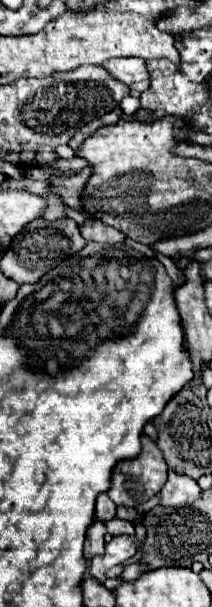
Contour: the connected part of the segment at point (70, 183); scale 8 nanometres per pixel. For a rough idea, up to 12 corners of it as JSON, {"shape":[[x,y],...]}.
{"shape":[[90,168],[74,176],[50,178],[52,194],[82,212],[80,192]]}

